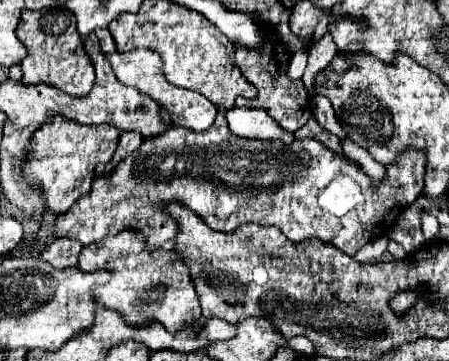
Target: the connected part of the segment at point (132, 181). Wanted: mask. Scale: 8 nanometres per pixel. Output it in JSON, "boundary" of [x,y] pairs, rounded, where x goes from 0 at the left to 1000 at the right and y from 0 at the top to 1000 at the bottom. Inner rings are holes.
{"boundary":[[[488,310],[474,349],[457,366],[430,366],[421,355],[376,355],[363,377],[336,377],[336,388],[318,388],[310,416],[287,427],[252,476],[247,493],[212,493],[207,521],[194,543],[180,543],[176,560],[163,565],[149,598],[127,598],[118,620],[118,654],[127,659],[167,659],[185,681],[229,665],[238,648],[265,648],[274,637],[314,643],[327,659],[327,693],[350,693],[376,676],[390,659],[394,620],[381,609],[359,576],[363,565],[394,554],[408,571],[421,571],[434,593],[443,593],[457,620],[479,637],[514,643],[537,620],[568,615],[577,626],[612,626],[644,665],[670,670],[710,659],[724,676],[737,676],[768,698],[773,709],[791,709],[791,698],[844,659],[862,654],[871,620],[889,604],[889,587],[920,565],[942,521],[942,432],[933,421],[911,421],[880,443],[880,454],[862,460],[862,499],[849,521],[831,515],[822,488],[804,471],[804,460],[746,432],[733,410],[702,388],[653,388],[644,404],[630,404],[621,388],[581,393],[550,388],[514,371],[506,355],[501,321]],[[733,526],[733,565],[715,571],[715,543]]]}

